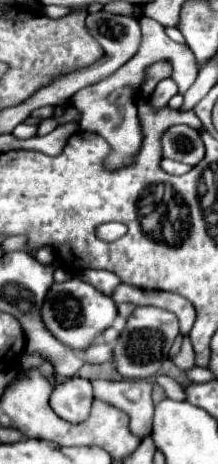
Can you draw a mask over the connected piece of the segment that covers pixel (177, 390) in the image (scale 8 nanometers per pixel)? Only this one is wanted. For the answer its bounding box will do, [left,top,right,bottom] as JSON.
[155,376,187,400]

